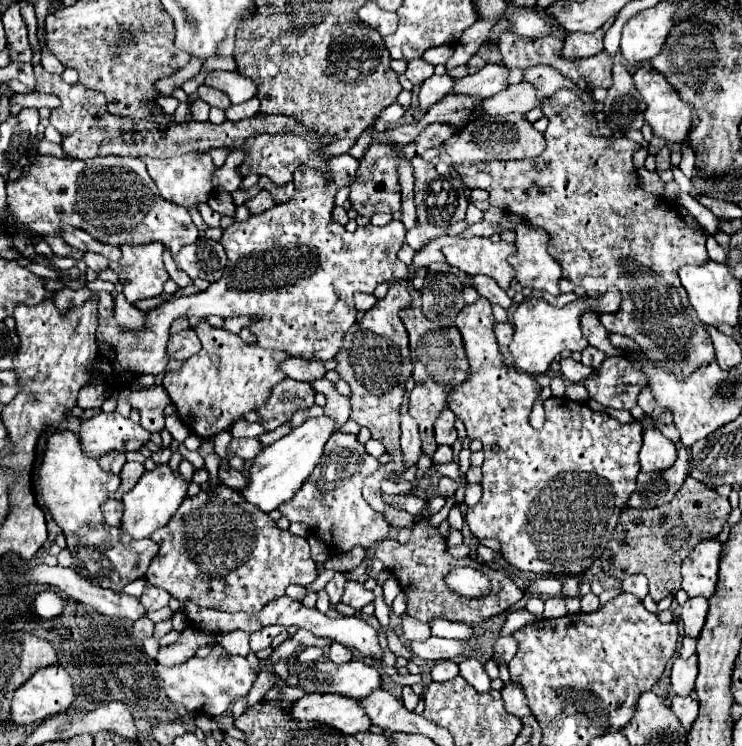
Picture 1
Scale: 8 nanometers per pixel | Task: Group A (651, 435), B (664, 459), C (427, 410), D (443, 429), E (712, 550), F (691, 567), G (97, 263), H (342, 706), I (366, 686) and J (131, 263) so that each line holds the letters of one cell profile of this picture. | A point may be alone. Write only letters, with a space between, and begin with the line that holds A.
A B
C
D
E F
G
H
I
J

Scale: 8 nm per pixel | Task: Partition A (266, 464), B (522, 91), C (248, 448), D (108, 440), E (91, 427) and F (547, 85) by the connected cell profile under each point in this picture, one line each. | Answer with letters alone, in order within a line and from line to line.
A
B
C
D E
F

